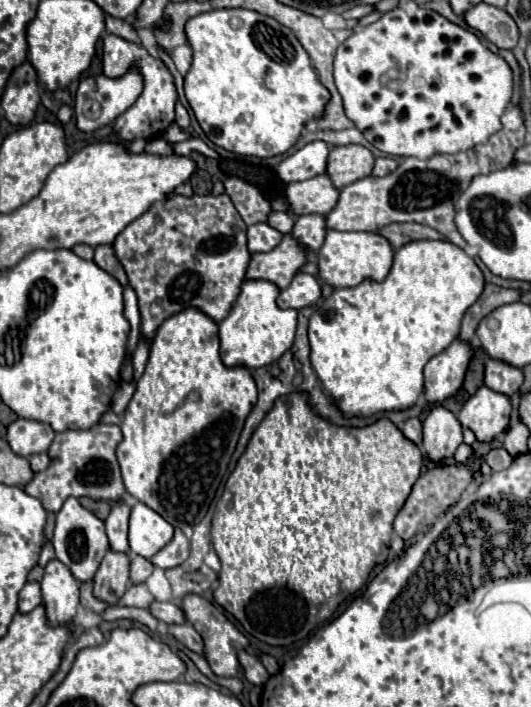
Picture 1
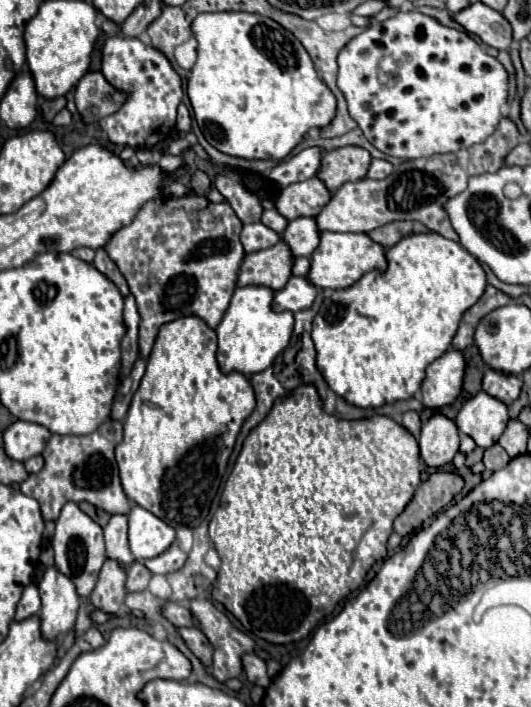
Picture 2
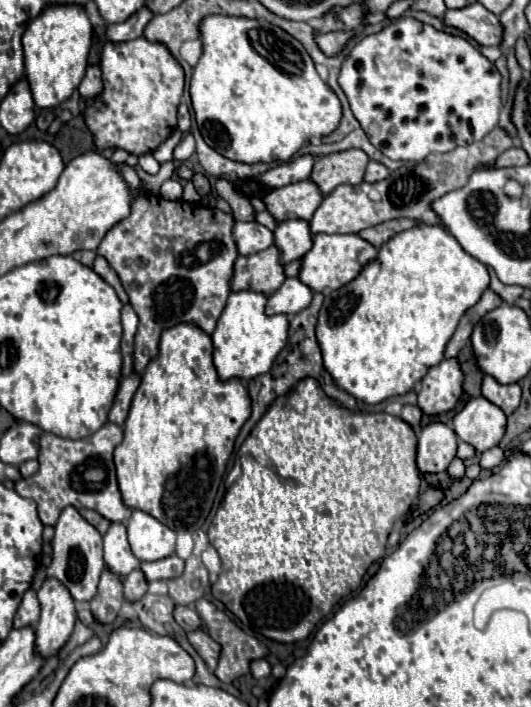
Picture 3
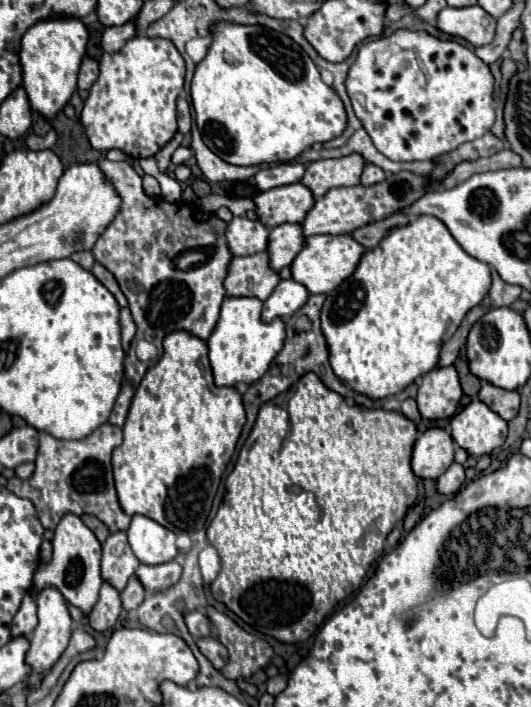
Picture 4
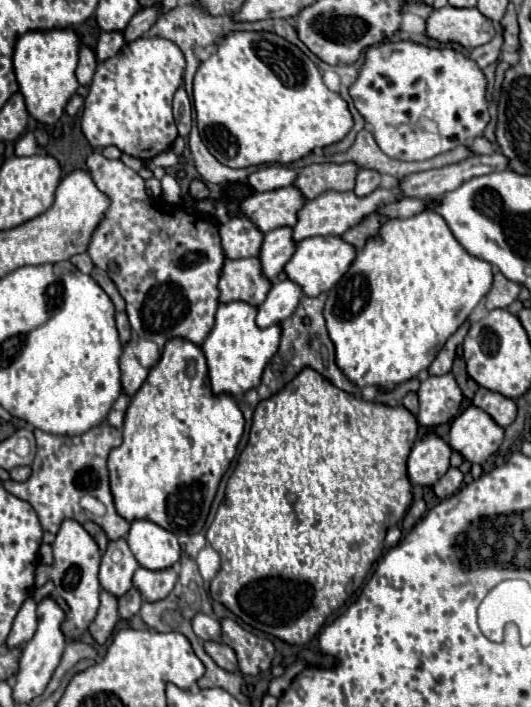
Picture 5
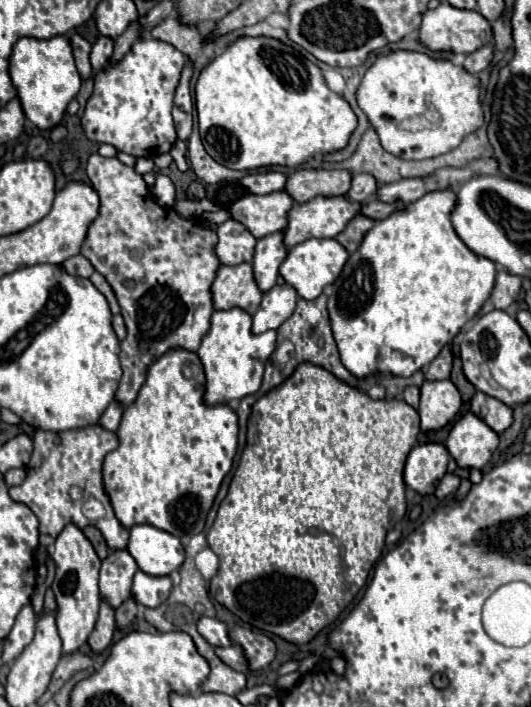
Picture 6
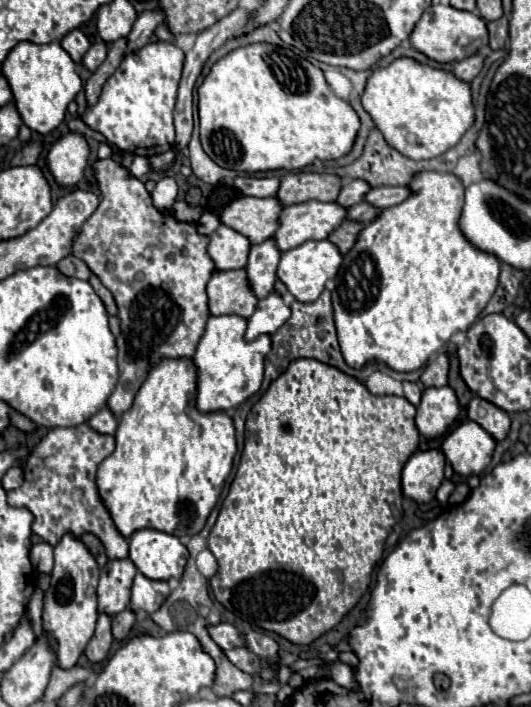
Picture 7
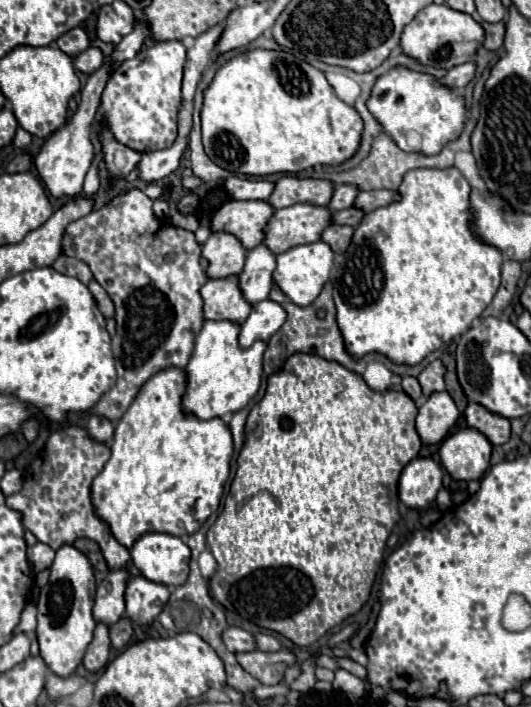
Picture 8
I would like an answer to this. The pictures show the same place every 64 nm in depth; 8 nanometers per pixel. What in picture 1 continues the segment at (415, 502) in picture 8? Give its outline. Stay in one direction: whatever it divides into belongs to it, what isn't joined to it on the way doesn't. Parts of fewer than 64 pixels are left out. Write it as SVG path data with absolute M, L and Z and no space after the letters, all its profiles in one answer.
M434 406L424 420L422 448L434 464L452 458L456 448L462 444L462 426L456 416L444 406Z

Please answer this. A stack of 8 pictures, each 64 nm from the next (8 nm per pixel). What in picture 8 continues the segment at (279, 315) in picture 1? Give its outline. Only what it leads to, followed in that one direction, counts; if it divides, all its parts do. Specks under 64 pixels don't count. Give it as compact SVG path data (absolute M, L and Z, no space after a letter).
M208 320L190 356L186 372L186 390L182 396L182 412L192 414L200 420L224 418L226 414L242 410L258 392L262 376L262 354L266 350L264 342L254 342L250 348L238 348L238 324L228 320Z

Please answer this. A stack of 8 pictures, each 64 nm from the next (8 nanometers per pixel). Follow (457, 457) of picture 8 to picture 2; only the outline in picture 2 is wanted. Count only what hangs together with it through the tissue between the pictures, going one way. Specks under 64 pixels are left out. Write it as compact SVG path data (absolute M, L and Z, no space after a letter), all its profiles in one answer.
M480 392L462 406L454 422L460 434L470 436L476 446L486 450L494 446L506 430L508 408L500 400Z

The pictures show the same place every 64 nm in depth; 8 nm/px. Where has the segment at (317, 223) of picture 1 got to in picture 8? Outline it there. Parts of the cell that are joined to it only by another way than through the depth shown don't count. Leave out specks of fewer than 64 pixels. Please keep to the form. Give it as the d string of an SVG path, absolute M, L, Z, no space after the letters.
M260 244L254 250L250 250L244 270L238 276L242 296L244 300L248 300L248 304L258 304L268 298L272 288L274 268L276 268L276 258L266 246Z

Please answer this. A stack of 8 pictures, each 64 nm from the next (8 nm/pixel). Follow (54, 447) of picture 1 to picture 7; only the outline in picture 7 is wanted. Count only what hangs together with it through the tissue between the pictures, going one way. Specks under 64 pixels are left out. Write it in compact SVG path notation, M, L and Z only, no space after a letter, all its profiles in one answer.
M88 424L52 428L28 458L24 466L24 484L8 492L8 504L28 508L34 516L32 532L44 542L52 542L52 546L56 546L66 532L74 536L90 532L100 538L110 560L124 560L124 556L128 556L128 540L118 534L96 490L96 470L112 450L114 438L96 434Z

